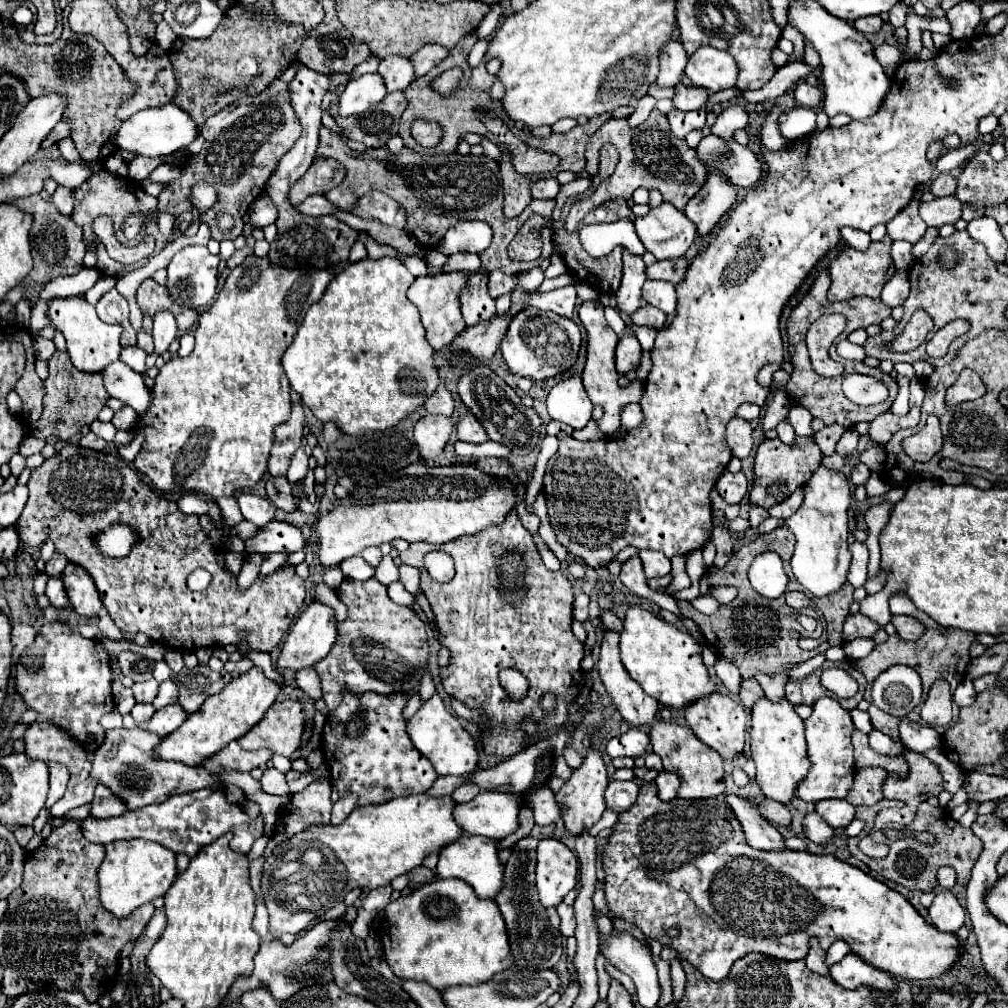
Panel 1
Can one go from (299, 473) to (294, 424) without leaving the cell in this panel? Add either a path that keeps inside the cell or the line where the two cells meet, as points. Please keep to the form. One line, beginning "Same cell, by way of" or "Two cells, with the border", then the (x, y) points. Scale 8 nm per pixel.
Two cells, with the border (287, 476), (291, 459), (296, 455), (296, 452), (298, 452), (300, 448), (302, 448)

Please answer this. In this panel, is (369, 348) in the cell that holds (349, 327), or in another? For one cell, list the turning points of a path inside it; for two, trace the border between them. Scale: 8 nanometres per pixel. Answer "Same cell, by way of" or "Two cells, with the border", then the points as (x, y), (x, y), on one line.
Same cell, by way of (367, 347)

